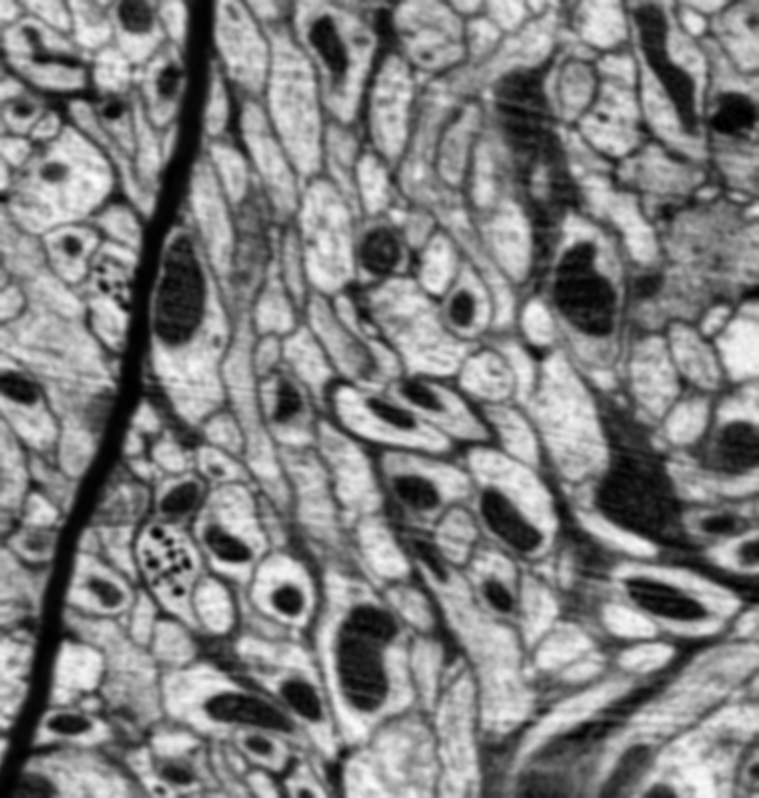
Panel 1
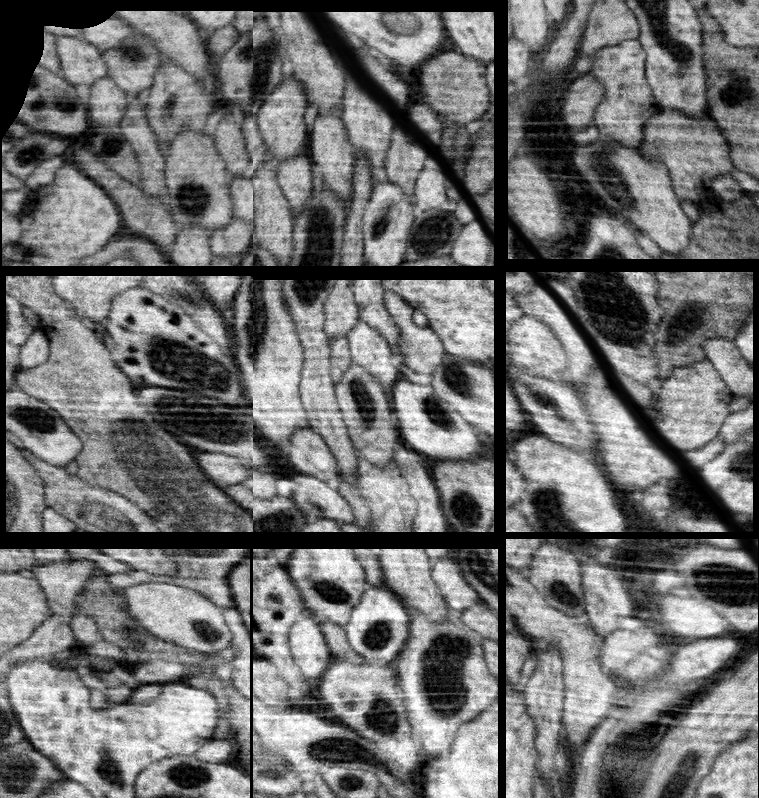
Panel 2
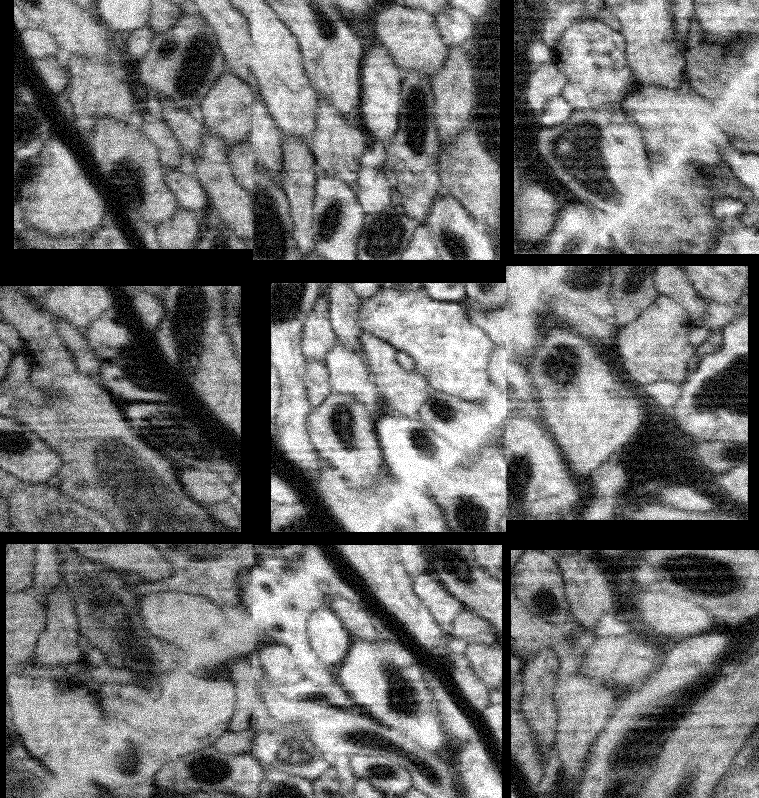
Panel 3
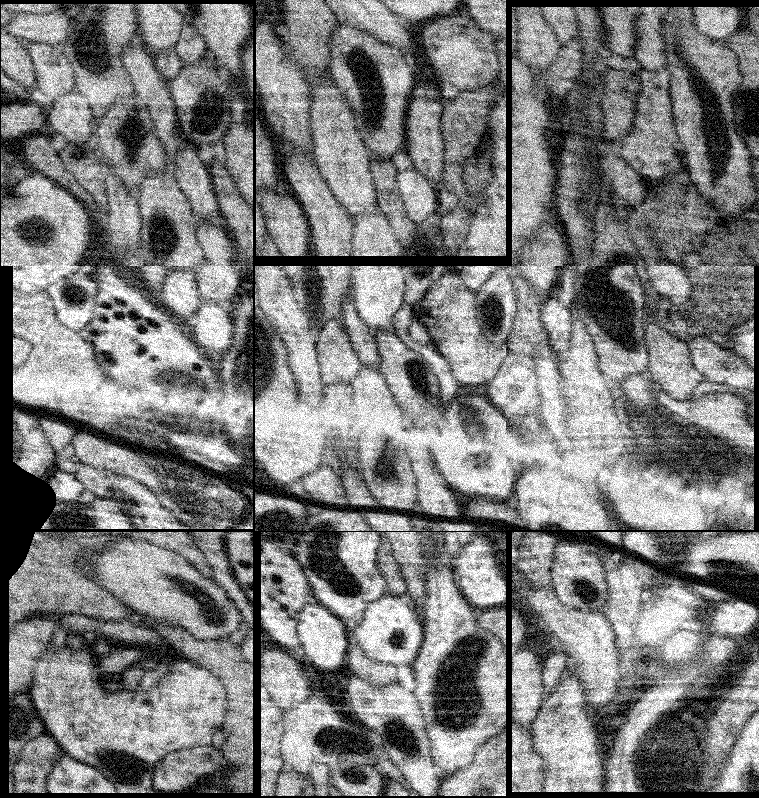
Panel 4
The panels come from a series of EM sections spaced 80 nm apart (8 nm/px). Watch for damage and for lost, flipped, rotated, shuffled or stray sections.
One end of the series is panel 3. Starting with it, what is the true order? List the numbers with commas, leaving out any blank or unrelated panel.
3, 2, 1, 4

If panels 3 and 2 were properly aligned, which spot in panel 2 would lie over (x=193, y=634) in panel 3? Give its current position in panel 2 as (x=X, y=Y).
(x=189, y=627)

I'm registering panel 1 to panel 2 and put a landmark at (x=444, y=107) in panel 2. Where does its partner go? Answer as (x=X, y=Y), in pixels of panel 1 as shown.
(x=418, y=41)

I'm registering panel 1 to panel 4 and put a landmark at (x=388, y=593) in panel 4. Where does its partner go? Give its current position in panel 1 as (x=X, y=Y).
(x=271, y=553)

